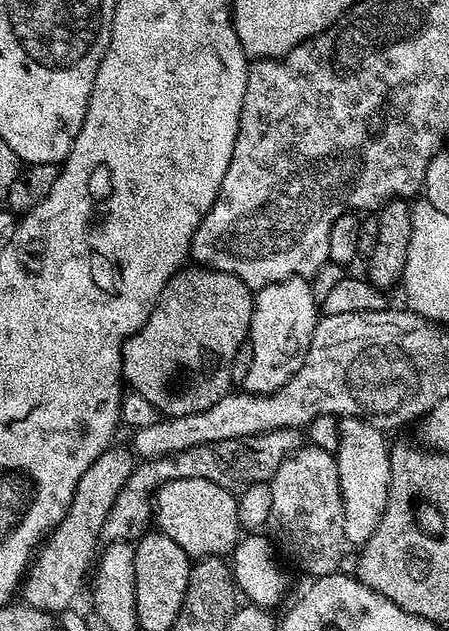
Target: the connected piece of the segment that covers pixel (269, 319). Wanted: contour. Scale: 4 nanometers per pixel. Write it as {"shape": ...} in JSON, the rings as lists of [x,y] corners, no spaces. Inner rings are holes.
{"shape":[[[294,277],[272,283],[256,292],[247,340],[253,347],[253,356],[243,384],[246,392],[270,395],[299,373],[319,318],[319,299],[313,296],[313,287],[309,283],[312,282],[308,278]]]}

